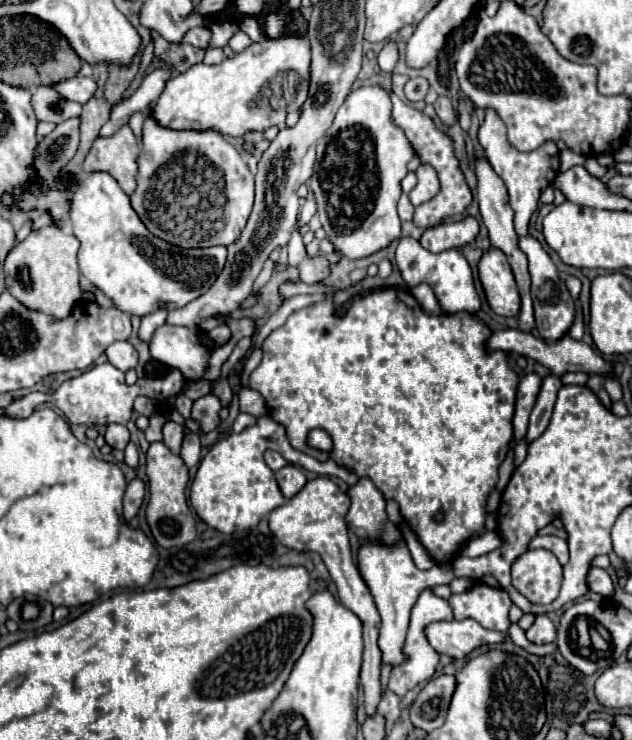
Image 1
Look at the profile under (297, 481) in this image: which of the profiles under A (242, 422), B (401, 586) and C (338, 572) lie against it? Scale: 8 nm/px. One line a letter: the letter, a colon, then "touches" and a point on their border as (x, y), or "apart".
A: apart
B: apart
C: touches (298, 491)

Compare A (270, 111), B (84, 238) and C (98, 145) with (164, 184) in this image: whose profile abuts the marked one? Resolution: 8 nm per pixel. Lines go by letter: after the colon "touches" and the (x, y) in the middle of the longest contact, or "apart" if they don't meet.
A: touches (183, 130)
B: touches (163, 238)
C: touches (138, 169)

